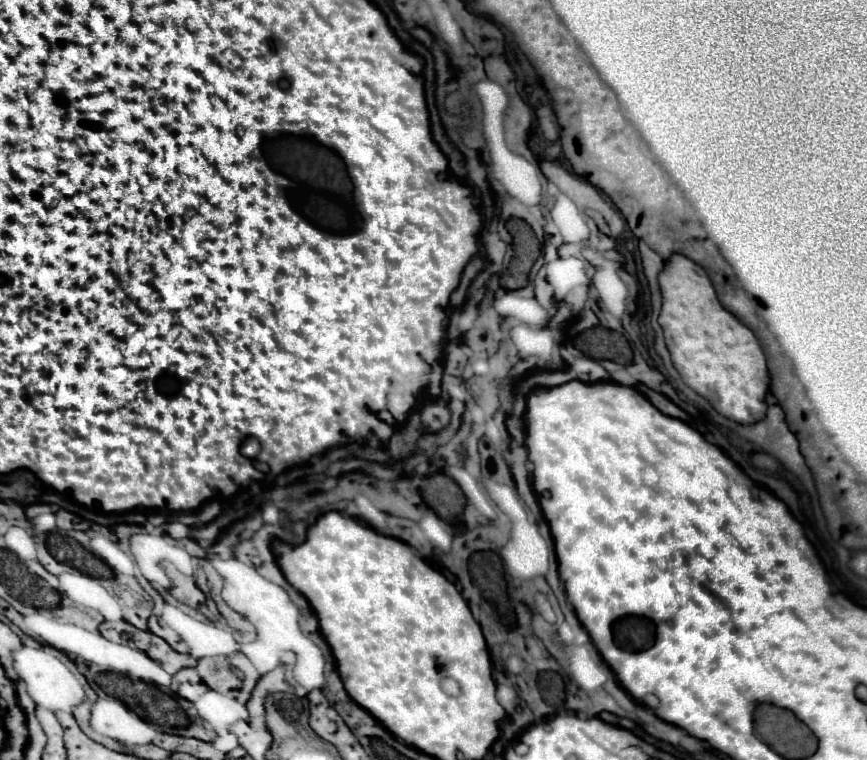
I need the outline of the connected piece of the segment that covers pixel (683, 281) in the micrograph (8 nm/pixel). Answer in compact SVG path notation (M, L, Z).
M673 254L665 270L661 272L659 282L661 282L661 294L663 294L663 310L659 316L659 324L663 326L671 360L677 372L681 374L683 382L689 388L693 388L699 396L707 398L709 404L725 418L737 420L739 424L753 424L753 420L761 420L761 416L765 416L767 412L767 394L771 390L769 388L771 374L767 370L767 360L755 334L739 318L735 318L729 310L721 306L707 272L693 260L681 254Z

